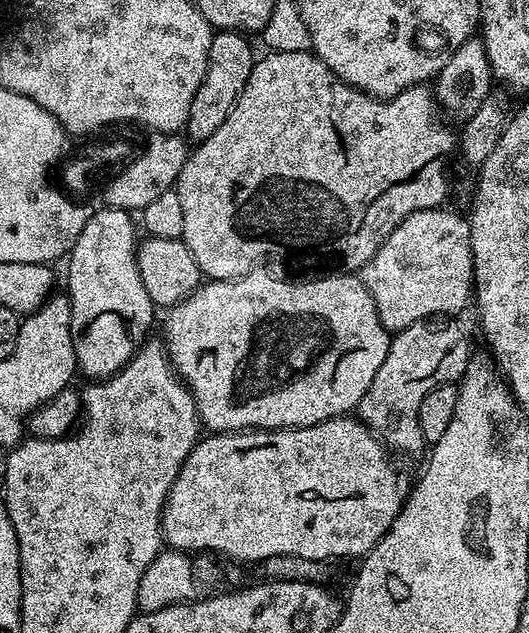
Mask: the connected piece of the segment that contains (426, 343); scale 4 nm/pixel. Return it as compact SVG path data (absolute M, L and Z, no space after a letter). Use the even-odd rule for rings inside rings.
M420 319L390 338L387 357L379 365L379 373L375 373L375 381L371 381L371 389L367 389L359 408L365 426L379 433L390 452L413 455L426 450L423 429L419 429L419 405L423 405L423 397L439 385L457 383L467 369L471 358L469 339L455 320Z

